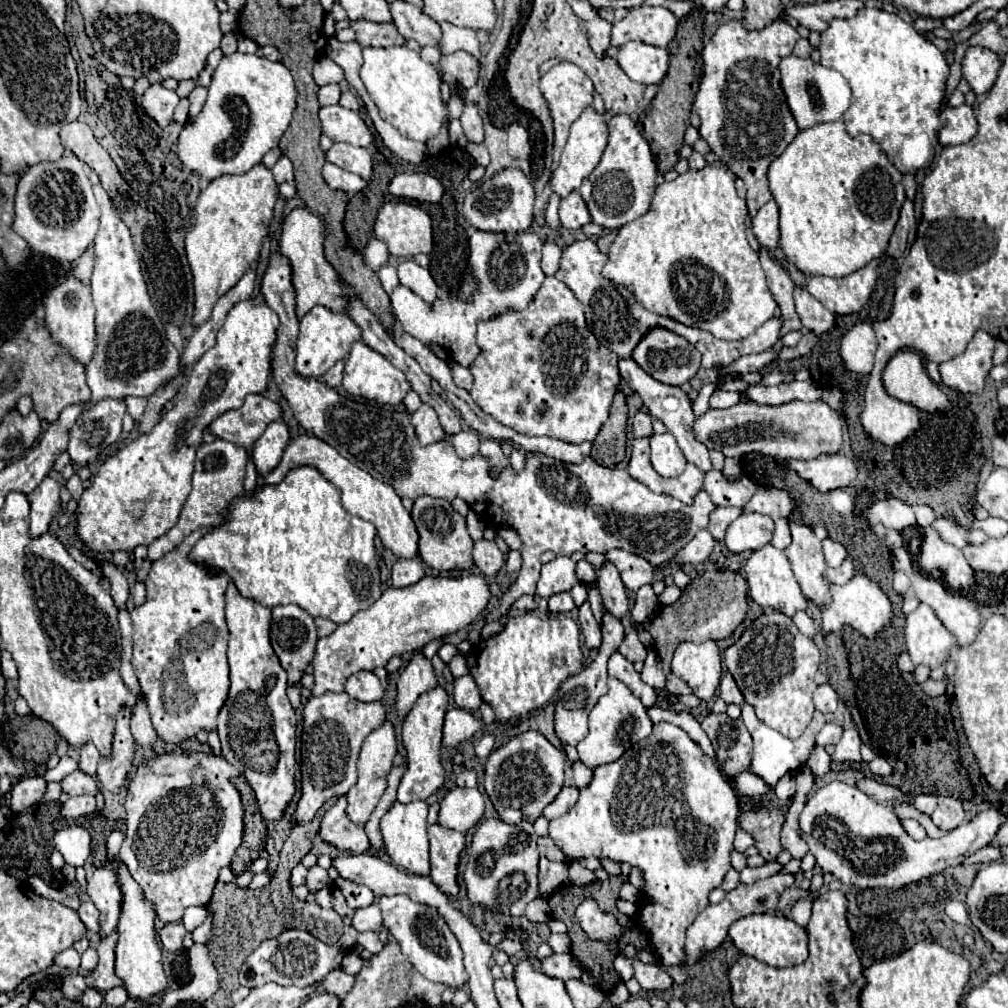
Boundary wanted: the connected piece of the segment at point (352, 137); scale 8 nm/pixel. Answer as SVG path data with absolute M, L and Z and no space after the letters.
M325 105L319 109L319 121L323 133L331 141L345 141L355 147L363 147L369 151L373 137L367 129L365 121L359 117L359 113L349 111L341 105Z

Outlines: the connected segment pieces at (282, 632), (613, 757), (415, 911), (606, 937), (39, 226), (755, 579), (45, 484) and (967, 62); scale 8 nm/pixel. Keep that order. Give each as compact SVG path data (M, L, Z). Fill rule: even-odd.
M297 605L273 607L271 645L289 675L289 683L299 683L305 667L313 659L315 643L317 627L309 613Z
M609 677L607 685L609 691L597 701L593 711L589 713L589 735L577 745L579 759L589 769L617 761L627 749L631 749L631 745L649 737L653 729L653 723L647 715L647 707L637 695L633 695L633 691L625 683L617 681L615 677Z
M383 895L379 901L379 907L383 913L383 925L397 939L403 953L407 953L409 961L415 965L415 969L423 977L427 977L435 983L443 983L451 989L461 989L467 983L463 951L461 951L455 935L449 931L447 923L443 921L443 917L437 913L437 909L419 905L419 903L411 901L407 895L391 895L391 897Z
M590 898L585 899L576 908L575 916L581 929L593 941L611 943L617 941L627 931L627 927L619 925L615 915L601 911L597 902Z
M73 153L57 161L43 161L29 167L17 187L13 229L33 251L53 257L59 263L73 263L93 243L99 227L99 205L93 197L85 163Z
M771 543L765 545L763 549L759 551L753 551L751 557L745 561L745 567L743 567L743 577L747 581L747 587L749 587L749 597L761 605L761 607L773 607L773 609L779 609L781 613L785 615L793 615L795 611L803 609L811 615L809 611L809 601L803 597L801 593L801 587L799 583L795 581L793 577L793 571L791 571L791 565L789 565L789 559L785 557L783 551L775 549Z
M45 477L37 489L31 493L29 505L31 505L31 523L29 523L29 535L41 537L49 531L51 519L59 513L59 483L51 477Z
M969 47L961 59L961 71L975 95L985 95L997 79L1001 61L987 47Z

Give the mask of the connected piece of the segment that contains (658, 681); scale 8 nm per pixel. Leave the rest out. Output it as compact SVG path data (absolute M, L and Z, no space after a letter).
M649 651L647 653L647 659L645 659L645 667L641 671L641 679L651 685L653 689L663 689L665 687L665 673L663 673L663 665L661 665L661 659L657 657L655 651Z

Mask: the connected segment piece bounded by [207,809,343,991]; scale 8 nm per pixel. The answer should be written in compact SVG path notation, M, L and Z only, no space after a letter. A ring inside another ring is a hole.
M321 809L311 823L297 825L291 829L291 833L285 839L283 849L279 853L281 855L279 867L275 869L273 879L269 881L267 887L251 891L251 889L239 889L239 887L235 887L235 883L221 883L221 881L217 883L217 887L213 891L213 899L207 905L207 909L213 911L213 929L211 929L211 937L207 941L207 949L209 949L209 957L215 965L215 969L219 973L221 989L235 991L239 987L237 973L239 973L241 965L251 955L251 951L257 949L257 945L261 945L261 941L269 939L269 935L271 937L279 935L285 929L301 929L301 931L313 933L313 937L317 937L325 945L337 943L339 937L343 935L343 921L333 909L323 909L319 905L311 905L307 901L295 899L291 893L291 885L289 885L291 869L311 851L313 837L319 831L319 821L321 821L323 813L325 813L325 809Z

